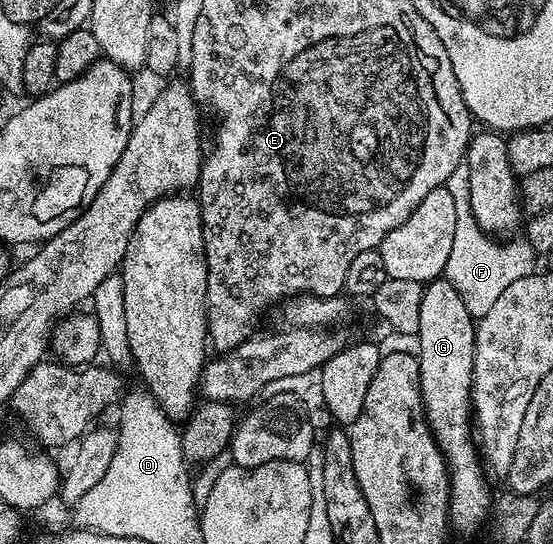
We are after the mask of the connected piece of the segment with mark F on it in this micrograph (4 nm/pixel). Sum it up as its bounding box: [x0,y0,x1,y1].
[445,223,537,318]

